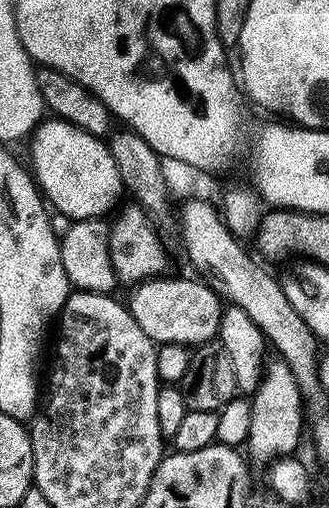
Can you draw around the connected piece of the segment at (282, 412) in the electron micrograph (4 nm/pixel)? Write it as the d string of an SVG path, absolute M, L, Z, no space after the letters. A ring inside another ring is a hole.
M274 358L275 360L271 361L271 359L266 363L266 366L263 369L263 376L259 380L259 384L255 391L252 393L251 396L251 410L250 410L250 426L249 426L249 434L247 435L247 443L245 445L246 453L248 454L248 457L250 458L250 461L252 463L255 462L264 462L268 463L269 461L272 461L274 459L278 459L280 457L284 457L287 455L292 455L295 452L295 448L299 444L299 440L301 438L301 432L305 430L305 424L303 428L303 408L302 404L305 403L304 397L302 395L302 392L300 391L299 387L297 386L296 379L293 378L292 371L289 370L289 366L287 363L285 363L281 358Z

